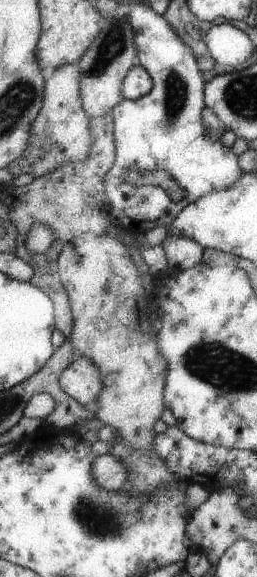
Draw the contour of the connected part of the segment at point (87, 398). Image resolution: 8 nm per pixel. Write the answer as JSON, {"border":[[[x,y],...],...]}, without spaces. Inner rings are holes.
{"border":[[[79,356],[57,374],[57,386],[83,407],[89,407],[100,395],[103,380],[100,372],[87,358]]]}

